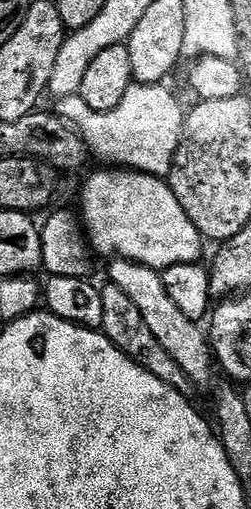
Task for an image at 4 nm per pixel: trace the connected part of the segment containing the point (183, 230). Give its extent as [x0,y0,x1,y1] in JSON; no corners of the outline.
[80,171,204,270]

